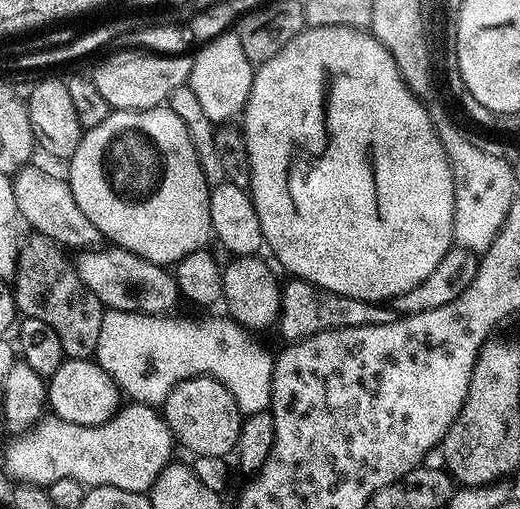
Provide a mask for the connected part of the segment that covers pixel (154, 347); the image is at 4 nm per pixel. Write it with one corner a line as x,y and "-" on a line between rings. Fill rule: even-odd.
122,309
103,312
96,360
131,402
161,406
179,381
209,375
228,387
243,415
269,410
272,353
250,341
251,334
229,316
221,315
215,321
170,316
174,315
125,313

